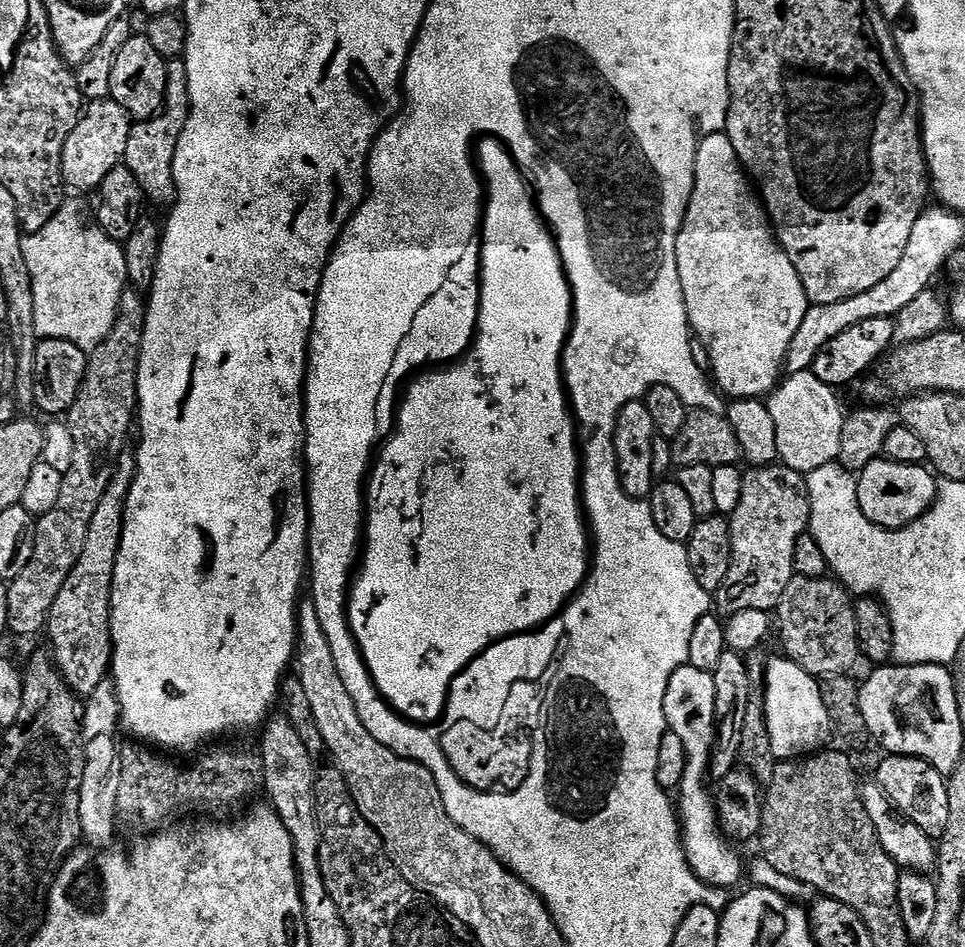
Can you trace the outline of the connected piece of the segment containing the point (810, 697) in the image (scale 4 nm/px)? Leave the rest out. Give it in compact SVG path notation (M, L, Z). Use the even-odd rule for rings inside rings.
M791 658L769 659L766 664L764 685L764 709L772 752L777 761L799 759L823 749L834 727L827 712L822 684L804 667Z

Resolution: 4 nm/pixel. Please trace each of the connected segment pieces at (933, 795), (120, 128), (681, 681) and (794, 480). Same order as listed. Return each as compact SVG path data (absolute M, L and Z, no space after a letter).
M888 754L880 764L880 783L884 792L896 805L897 812L905 821L918 826L927 836L940 838L949 825L949 795L947 794L948 781L934 766L917 756L897 756Z
M110 98L103 99L96 100L93 104L91 101L83 109L78 126L74 126L70 138L66 138L66 146L62 150L62 174L64 175L65 185L69 189L77 188L80 192L88 192L91 188L92 191L99 189L107 174L114 170L115 167L124 164L126 144L130 142L130 130L134 127L134 121L128 115L126 109L118 106L118 102L114 102Z
M691 666L680 668L670 678L666 686L666 702L664 703L668 727L684 746L684 775L690 781L700 784L710 772L712 750L716 746L718 731L718 713L714 698L714 678L712 673L703 672Z
M779 462L767 464L764 468L749 467L744 472L742 502L738 502L738 510L730 513L730 523L732 561L730 574L726 574L726 582L718 596L718 608L719 604L721 608L719 611L728 616L738 614L742 610L762 610L771 613L779 605L782 594L786 594L786 586L790 586L795 573L794 548L798 538L809 531L812 523L811 500L805 473L790 470Z

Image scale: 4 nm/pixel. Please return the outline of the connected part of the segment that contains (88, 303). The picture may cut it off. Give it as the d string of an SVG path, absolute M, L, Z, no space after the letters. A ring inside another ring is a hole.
M65 199L59 210L42 226L42 230L29 232L21 242L30 280L33 283L34 330L45 340L74 342L82 351L91 353L110 334L120 309L120 299L129 283L124 249L112 240L84 213L76 200Z

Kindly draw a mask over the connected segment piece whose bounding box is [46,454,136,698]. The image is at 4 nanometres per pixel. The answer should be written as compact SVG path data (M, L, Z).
M135 455L121 456L110 486L106 490L106 494L102 494L102 502L98 502L98 510L94 510L94 518L90 518L86 546L82 546L82 554L78 558L74 570L70 570L66 582L62 582L62 590L58 590L58 598L54 598L54 606L48 615L46 637L48 636L49 642L52 643L50 655L55 660L66 683L81 698L94 694L94 690L98 690L98 686L102 686L102 682L109 679L110 676L112 666L112 579L114 578L114 566L118 562L118 550L122 542L124 507L135 477Z

